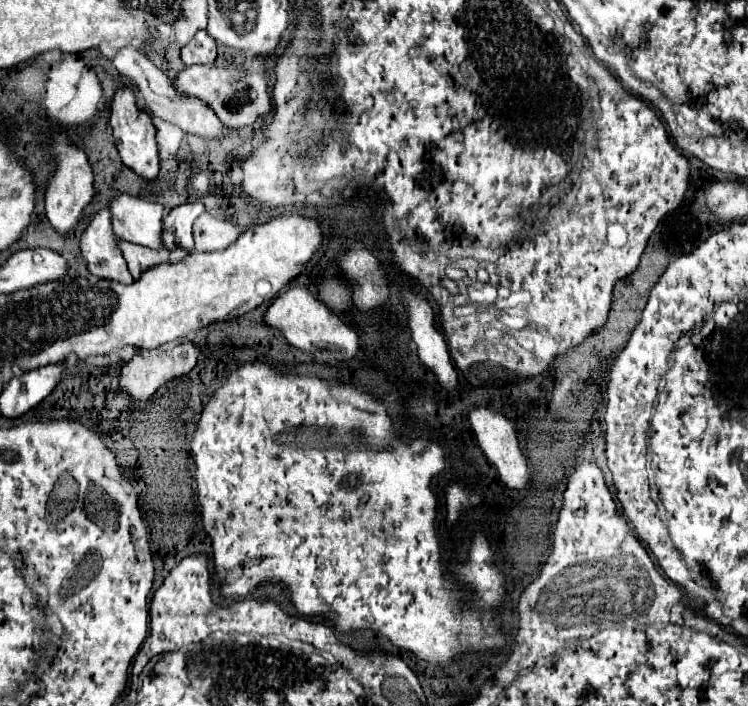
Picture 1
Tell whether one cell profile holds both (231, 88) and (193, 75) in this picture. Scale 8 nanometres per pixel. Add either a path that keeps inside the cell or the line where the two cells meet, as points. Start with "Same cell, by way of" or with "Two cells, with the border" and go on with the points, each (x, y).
Same cell, by way of (212, 83)

